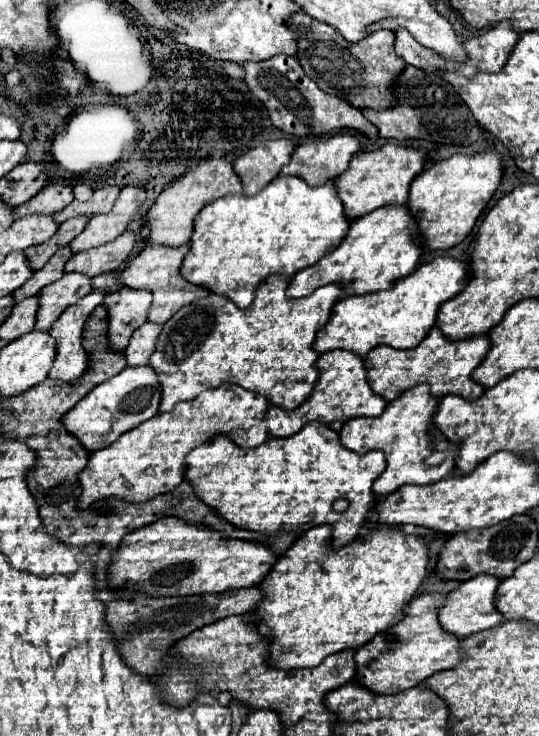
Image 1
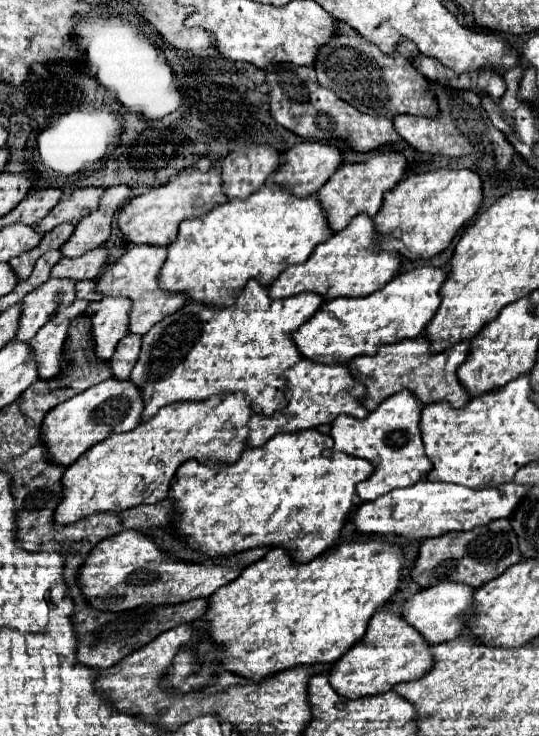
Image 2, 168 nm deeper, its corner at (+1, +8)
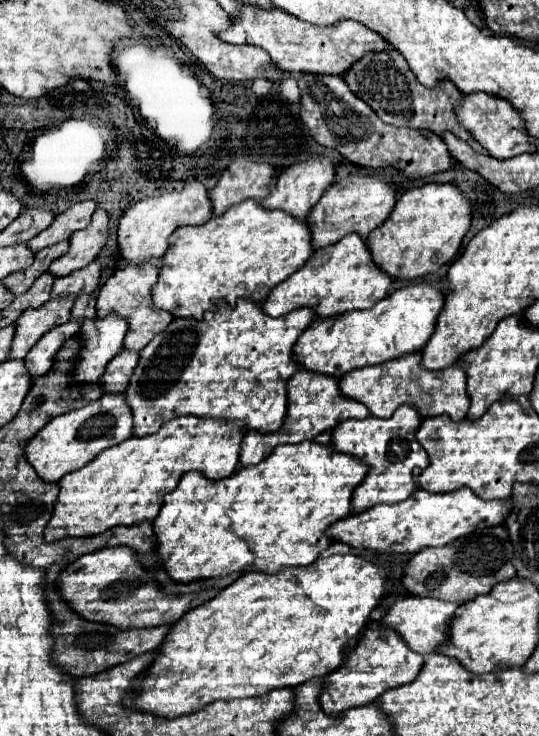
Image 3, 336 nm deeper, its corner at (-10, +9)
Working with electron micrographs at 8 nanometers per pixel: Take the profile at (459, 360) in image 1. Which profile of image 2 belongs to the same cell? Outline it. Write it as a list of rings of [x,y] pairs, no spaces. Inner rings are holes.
[[[425,335],[417,339],[403,339],[399,343],[389,343],[377,349],[375,355],[361,355],[349,361],[349,371],[355,377],[361,377],[363,385],[367,387],[365,407],[369,411],[377,409],[377,405],[387,399],[389,395],[409,389],[419,397],[423,405],[435,403],[435,401],[449,401],[455,409],[467,405],[471,399],[469,391],[459,383],[457,369],[461,363],[465,363],[469,355],[469,341],[459,341],[451,349],[441,353],[431,353],[431,343]]]

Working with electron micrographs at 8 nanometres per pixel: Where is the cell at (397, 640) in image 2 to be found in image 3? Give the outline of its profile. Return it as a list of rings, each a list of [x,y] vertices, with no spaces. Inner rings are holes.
[[[388,628],[364,630],[364,636],[360,636],[354,650],[348,654],[348,660],[344,660],[344,664],[336,672],[330,672],[322,678],[320,706],[324,714],[338,716],[348,708],[372,704],[382,696],[382,692],[410,684],[420,670],[422,656],[412,652],[396,632]]]

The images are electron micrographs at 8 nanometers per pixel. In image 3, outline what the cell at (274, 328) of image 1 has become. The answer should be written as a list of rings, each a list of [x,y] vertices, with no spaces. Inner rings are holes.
[[[238,299],[236,308],[224,302],[216,310],[204,312],[204,320],[178,318],[160,332],[142,352],[138,366],[124,392],[134,416],[134,436],[148,436],[160,430],[162,424],[176,416],[192,414],[198,418],[220,418],[234,422],[242,430],[256,430],[262,434],[276,432],[286,416],[286,380],[298,370],[292,360],[292,346],[298,336],[312,322],[310,308],[298,308],[282,318],[270,318],[262,308],[250,300]]]

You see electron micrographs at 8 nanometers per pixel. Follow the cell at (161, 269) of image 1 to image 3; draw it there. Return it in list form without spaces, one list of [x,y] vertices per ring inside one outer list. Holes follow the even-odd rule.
[[[150,260],[150,262],[138,264],[138,266],[128,264],[126,268],[116,270],[98,292],[98,302],[96,302],[98,318],[104,318],[110,312],[116,312],[120,318],[124,318],[128,322],[128,332],[126,332],[126,340],[124,340],[126,350],[140,352],[158,332],[162,332],[174,320],[172,314],[152,308],[150,290],[158,280],[158,266],[160,266],[160,260]]]

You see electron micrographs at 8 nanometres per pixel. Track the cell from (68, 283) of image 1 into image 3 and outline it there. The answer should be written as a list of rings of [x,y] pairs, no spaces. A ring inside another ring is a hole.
[[[60,296],[56,300],[46,302],[40,308],[26,310],[14,324],[14,340],[10,348],[10,360],[22,360],[28,350],[52,328],[66,324],[70,320],[74,298],[72,296]]]

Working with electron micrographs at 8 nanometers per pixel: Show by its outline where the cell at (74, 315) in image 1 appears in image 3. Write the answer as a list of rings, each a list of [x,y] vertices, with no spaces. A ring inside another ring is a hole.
[[[80,320],[66,322],[60,328],[52,328],[52,332],[48,332],[44,338],[40,338],[38,344],[32,348],[32,352],[28,352],[28,356],[24,358],[28,372],[32,376],[46,374],[52,368],[54,356],[60,350],[60,346],[64,344],[64,340],[74,336],[78,330],[80,330]]]

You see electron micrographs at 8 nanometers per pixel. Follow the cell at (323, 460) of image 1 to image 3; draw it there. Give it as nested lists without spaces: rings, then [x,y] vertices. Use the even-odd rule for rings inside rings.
[[[316,442],[278,446],[262,464],[242,468],[216,482],[204,480],[198,472],[188,472],[176,490],[164,496],[164,506],[154,520],[158,560],[166,574],[182,584],[232,572],[274,574],[286,566],[310,566],[330,546],[324,530],[350,514],[352,492],[366,474],[366,464],[354,456]]]

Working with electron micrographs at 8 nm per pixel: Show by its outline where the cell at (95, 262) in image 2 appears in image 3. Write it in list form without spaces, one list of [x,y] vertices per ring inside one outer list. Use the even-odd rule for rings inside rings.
[[[94,260],[82,270],[76,270],[64,278],[56,278],[52,286],[52,300],[64,294],[74,294],[74,296],[92,294],[98,286],[98,280],[100,280],[100,264],[98,260]]]

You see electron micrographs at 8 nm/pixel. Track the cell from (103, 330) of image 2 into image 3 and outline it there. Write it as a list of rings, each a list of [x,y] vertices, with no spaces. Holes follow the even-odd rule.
[[[110,314],[102,320],[96,318],[94,328],[90,328],[90,320],[82,322],[80,334],[84,340],[74,368],[74,380],[78,384],[92,384],[100,380],[106,364],[122,350],[126,330],[128,322],[116,314]]]

